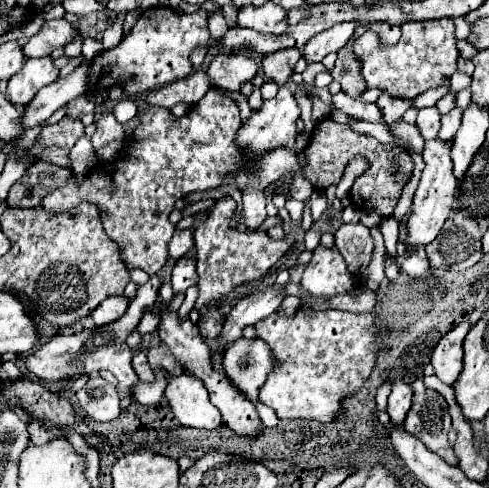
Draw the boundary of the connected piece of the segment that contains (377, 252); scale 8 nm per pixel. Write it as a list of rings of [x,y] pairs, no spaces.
[[[378,225],[370,227],[370,233],[372,233],[372,241],[374,241],[374,253],[372,253],[370,265],[366,267],[366,271],[360,277],[360,283],[366,289],[376,291],[380,281],[384,279],[384,253],[386,253],[386,247],[384,247],[384,239],[382,239],[382,233],[380,233]]]

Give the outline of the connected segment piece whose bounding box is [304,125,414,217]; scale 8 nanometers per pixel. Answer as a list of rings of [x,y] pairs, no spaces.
[[[324,125],[324,131],[312,133],[310,145],[306,149],[308,165],[304,169],[304,175],[306,175],[306,179],[310,179],[314,189],[324,191],[326,187],[340,183],[344,169],[356,155],[366,157],[370,167],[360,177],[356,177],[356,181],[352,185],[352,203],[362,211],[374,209],[380,215],[390,217],[402,195],[404,185],[410,181],[412,169],[414,169],[412,155],[404,149],[398,149],[398,153],[396,153],[396,145],[382,145],[380,141],[376,141],[370,135],[354,133],[348,125]]]

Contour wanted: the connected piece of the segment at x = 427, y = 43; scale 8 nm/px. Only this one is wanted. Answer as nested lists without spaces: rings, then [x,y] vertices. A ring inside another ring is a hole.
[[[428,19],[428,21],[410,21],[402,23],[402,37],[396,45],[385,47],[379,43],[379,37],[373,31],[366,31],[354,41],[354,53],[362,59],[362,77],[366,89],[378,87],[386,89],[392,97],[414,99],[416,95],[428,91],[430,87],[448,85],[452,73],[456,71],[456,35],[452,19]]]

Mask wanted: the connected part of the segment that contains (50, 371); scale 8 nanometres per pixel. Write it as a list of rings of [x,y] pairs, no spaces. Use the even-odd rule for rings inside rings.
[[[152,275],[146,283],[138,285],[134,299],[130,301],[126,313],[118,321],[102,327],[94,327],[94,329],[82,329],[80,333],[72,333],[72,335],[58,333],[50,341],[46,341],[38,351],[24,357],[24,367],[28,369],[28,373],[32,373],[36,379],[44,383],[56,383],[62,379],[76,379],[80,375],[98,375],[100,371],[110,371],[118,379],[118,391],[122,395],[130,395],[130,387],[138,381],[138,377],[130,365],[132,353],[126,345],[126,339],[138,327],[142,315],[150,307],[154,307],[160,285],[162,285],[162,279],[158,275]]]

